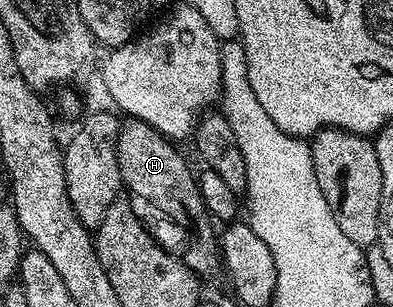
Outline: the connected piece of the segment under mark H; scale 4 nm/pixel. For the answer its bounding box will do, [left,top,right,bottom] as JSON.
[118,118,223,277]

